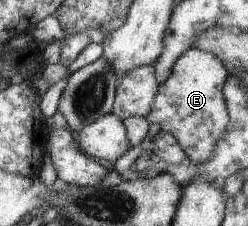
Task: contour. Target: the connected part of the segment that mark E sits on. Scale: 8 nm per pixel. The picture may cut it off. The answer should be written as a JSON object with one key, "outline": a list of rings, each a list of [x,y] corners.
{"outline":[[[193,47],[187,49],[173,63],[169,78],[157,89],[145,119],[148,123],[158,123],[161,131],[171,134],[193,163],[205,163],[213,157],[215,143],[229,125],[229,113],[223,96],[226,79],[227,69],[215,55]]]}

